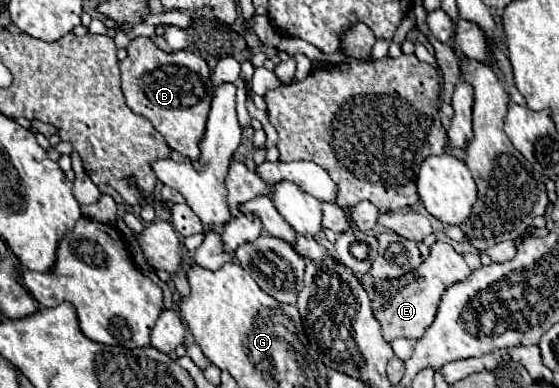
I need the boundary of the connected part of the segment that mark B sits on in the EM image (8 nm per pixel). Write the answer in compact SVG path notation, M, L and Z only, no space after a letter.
M137 37L127 47L127 59L119 61L121 91L127 107L147 117L153 127L165 137L167 145L183 157L199 157L199 141L203 137L209 105L213 99L213 85L209 67L203 57L191 51L167 53L155 47L147 37Z

